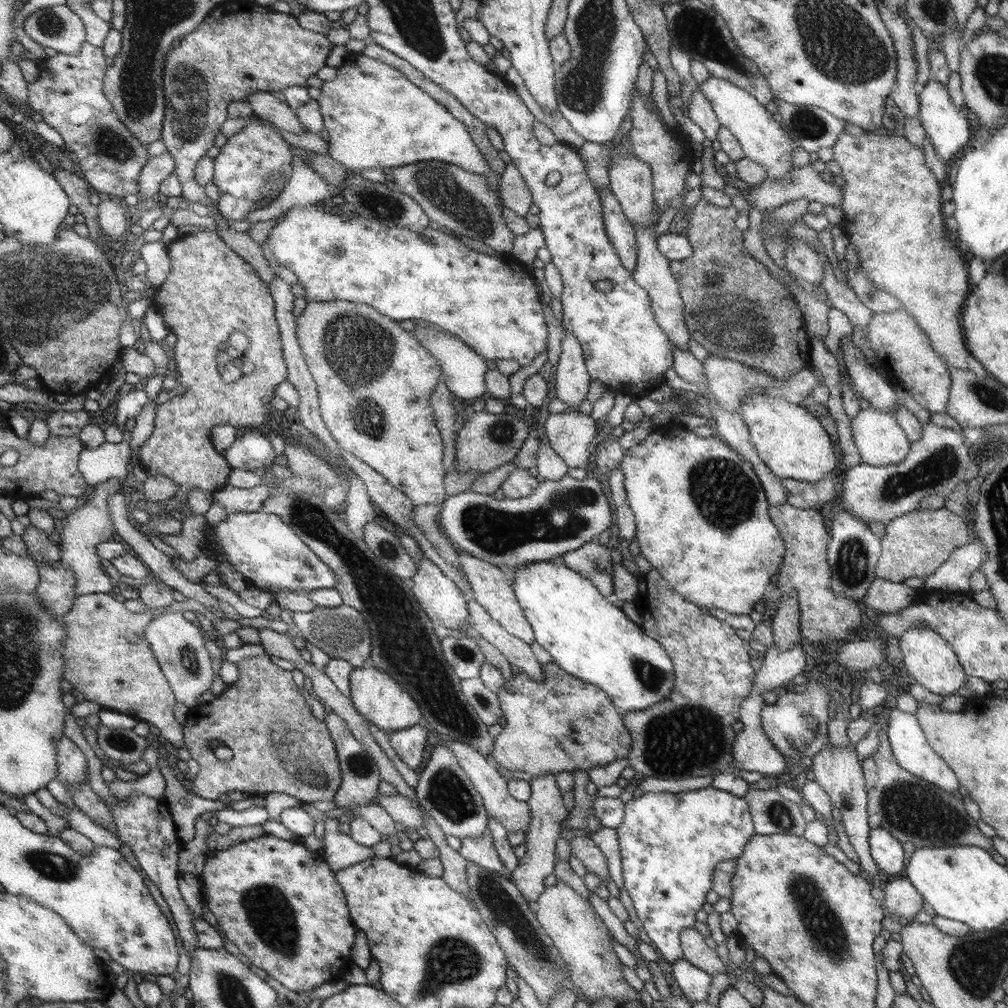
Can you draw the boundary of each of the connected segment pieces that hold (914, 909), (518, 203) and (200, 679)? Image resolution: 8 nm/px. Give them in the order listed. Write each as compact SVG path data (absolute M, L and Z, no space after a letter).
M898 878L885 887L883 908L886 917L913 919L924 908L924 900L912 883Z
M510 163L500 175L498 185L500 185L499 195L504 206L512 209L517 216L525 217L533 204L533 193L524 182L520 170Z
M168 607L167 610L162 615L156 613L156 617L146 625L145 638L150 642L150 648L153 649L170 688L174 689L174 696L190 710L200 704L202 694L212 686L214 672L210 664L209 649L204 644L203 630L188 622L179 610L173 607Z

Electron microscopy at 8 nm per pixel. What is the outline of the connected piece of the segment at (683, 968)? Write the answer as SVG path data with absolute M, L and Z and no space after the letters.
M684 958L674 962L672 970L684 997L692 1003L706 1000L713 980L712 975L699 970Z

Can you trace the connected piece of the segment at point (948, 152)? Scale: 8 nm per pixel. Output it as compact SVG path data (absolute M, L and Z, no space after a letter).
M930 80L919 90L921 114L919 121L938 158L946 163L970 138L966 116L954 108L946 86Z

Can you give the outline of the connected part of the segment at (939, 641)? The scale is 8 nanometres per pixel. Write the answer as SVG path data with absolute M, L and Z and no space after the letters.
M928 626L910 628L899 638L898 648L902 652L908 674L916 680L916 683L928 688L930 692L947 697L954 695L959 688L966 685L968 676L961 662L958 662L957 653L954 652L949 641L938 632L934 632L932 628Z

